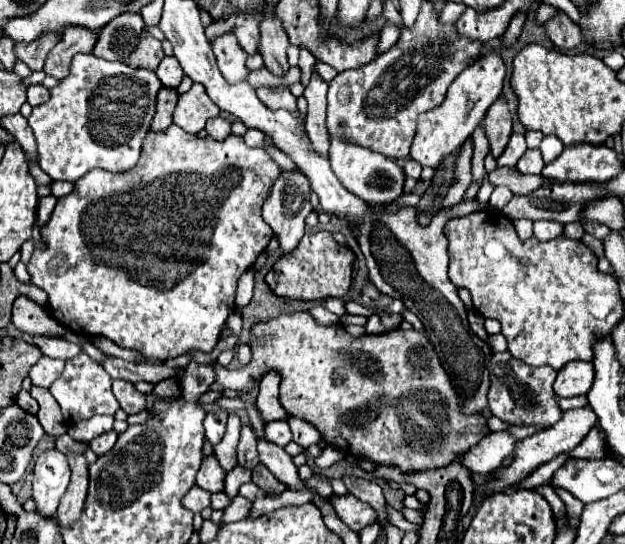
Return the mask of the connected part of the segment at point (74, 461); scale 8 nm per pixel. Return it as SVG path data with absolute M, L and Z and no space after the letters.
M72 453L72 455L68 455L68 463L72 469L72 479L70 479L68 491L60 499L60 505L56 511L56 517L62 527L72 527L80 519L80 513L84 509L84 501L88 495L88 481L90 481L84 455Z

